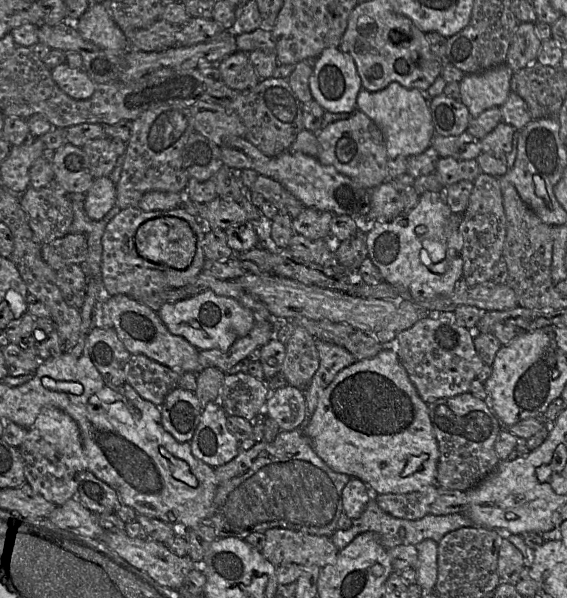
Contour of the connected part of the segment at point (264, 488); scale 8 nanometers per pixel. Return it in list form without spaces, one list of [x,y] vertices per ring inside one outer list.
[[[303,429],[280,431],[272,442],[257,442],[248,450],[214,469],[217,490],[213,513],[207,522],[214,528],[217,538],[245,539],[253,533],[272,528],[284,528],[306,534],[331,537],[338,530],[343,511],[342,492],[351,476],[332,470],[315,452],[311,440]]]

